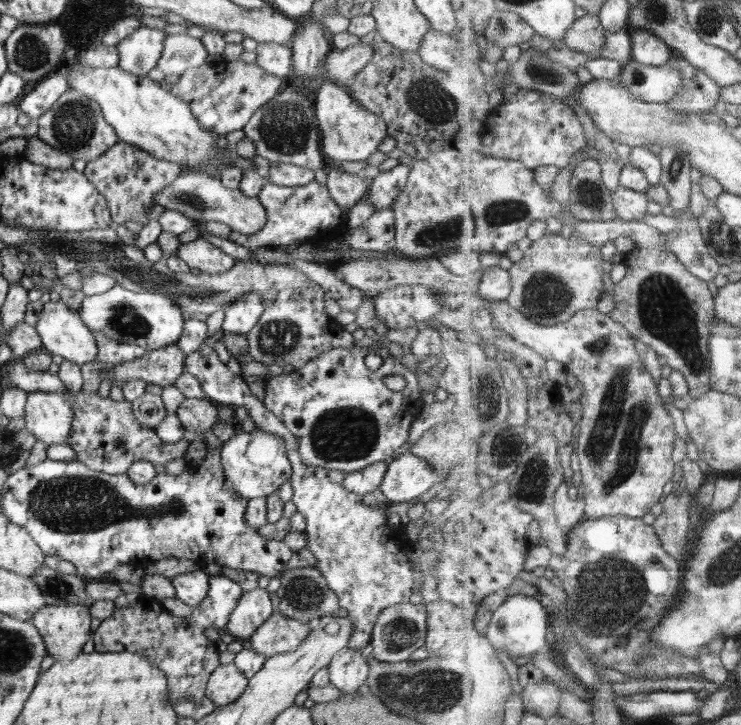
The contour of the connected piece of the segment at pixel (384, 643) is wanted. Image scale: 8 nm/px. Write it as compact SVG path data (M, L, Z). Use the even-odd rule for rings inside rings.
M395 604L384 608L371 632L372 654L379 662L400 663L411 660L411 654L425 644L427 637L427 610L424 604L412 608L410 604Z

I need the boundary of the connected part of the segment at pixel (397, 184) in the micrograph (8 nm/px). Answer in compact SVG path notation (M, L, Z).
M399 163L388 171L378 172L366 192L367 200L377 208L377 211L384 207L391 207L397 198L397 194L406 185L410 166Z

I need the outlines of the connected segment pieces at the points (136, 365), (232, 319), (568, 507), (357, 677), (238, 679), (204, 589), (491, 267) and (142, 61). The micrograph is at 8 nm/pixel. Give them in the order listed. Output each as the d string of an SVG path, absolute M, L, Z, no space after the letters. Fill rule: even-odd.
M178 344L150 350L143 357L102 368L102 380L112 376L113 389L120 390L128 380L143 380L147 384L172 386L184 371L185 354Z
M248 292L238 296L228 304L222 330L227 334L248 335L259 324L264 312L265 297L257 292Z
M566 483L559 488L556 511L558 511L558 521L562 523L566 532L572 531L580 523L590 518L590 514L587 512L586 497L574 500L570 496L570 485Z
M350 650L332 659L327 667L330 683L343 694L356 692L367 682L370 668L367 659L358 650Z
M234 663L220 665L210 676L205 694L217 708L235 702L246 691L248 684L249 679Z
M200 568L193 572L180 573L174 576L171 581L176 589L177 598L180 598L188 606L198 606L208 594L210 575L211 573L204 573Z
M490 259L487 267L480 273L482 298L490 300L509 300L515 289L511 270L506 270Z
M141 25L117 44L120 58L118 66L130 74L147 75L157 65L164 48L164 39L165 30Z

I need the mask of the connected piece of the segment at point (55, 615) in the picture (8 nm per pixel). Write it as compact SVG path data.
M48 602L36 610L32 624L36 626L47 654L55 662L76 658L90 638L90 608L82 604L59 604Z

